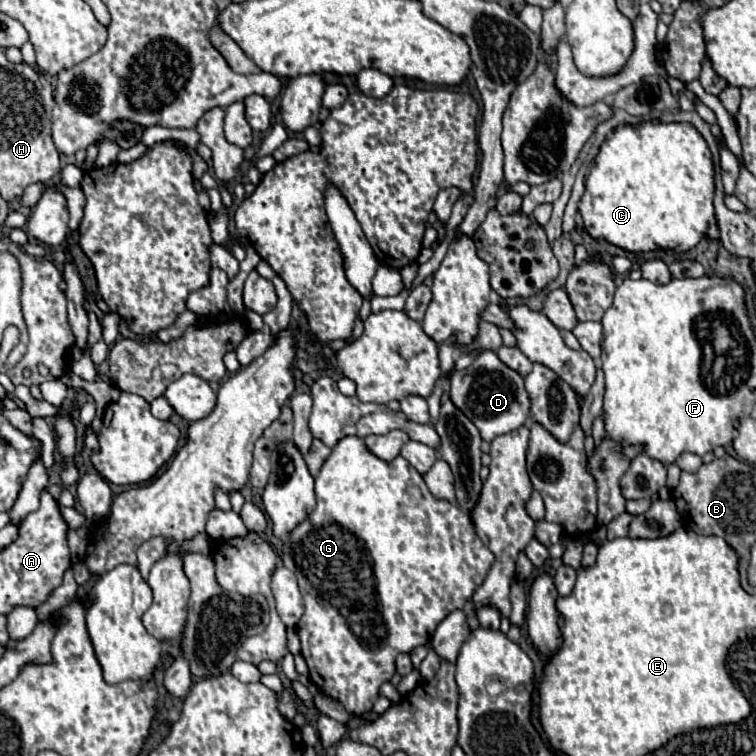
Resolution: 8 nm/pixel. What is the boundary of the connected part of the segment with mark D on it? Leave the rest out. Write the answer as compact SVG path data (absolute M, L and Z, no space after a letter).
M484 350L472 366L452 374L450 398L476 424L480 436L488 442L524 426L530 416L530 396L524 388L524 378L516 370L510 370L492 350Z

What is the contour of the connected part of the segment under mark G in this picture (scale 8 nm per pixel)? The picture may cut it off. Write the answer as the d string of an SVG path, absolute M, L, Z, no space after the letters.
M346 436L332 448L332 454L328 456L320 474L316 476L316 500L318 500L316 508L308 514L308 518L288 534L288 538L282 546L280 558L284 562L284 566L296 574L298 586L300 586L300 592L304 598L306 610L298 622L298 636L300 636L300 644L302 644L302 656L310 668L310 680L314 684L318 684L326 696L330 696L332 700L338 700L348 712L362 714L362 712L372 710L372 706L378 698L380 684L388 682L396 674L396 668L394 668L396 656L400 652L410 652L416 646L424 646L432 638L436 626L452 610L462 608L466 604L466 600L470 600L474 596L474 590L478 590L478 586L482 586L486 574L490 572L490 566L494 564L494 554L478 538L470 516L466 512L462 512L456 504L452 504L448 500L434 498L430 494L426 482L418 474L418 470L414 470L402 456L394 458L392 462L384 462L378 456L374 456L368 450L368 446L364 444L364 440L358 436Z

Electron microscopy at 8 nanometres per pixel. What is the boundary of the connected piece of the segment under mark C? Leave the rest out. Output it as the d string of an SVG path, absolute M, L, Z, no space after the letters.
M652 120L640 126L622 126L614 134L606 136L586 176L586 192L580 200L584 228L592 238L602 238L630 252L648 252L658 248L688 252L706 236L706 232L710 239L719 239L717 223L712 220L715 217L712 206L715 195L714 175L712 152L702 134L692 124L664 124Z

